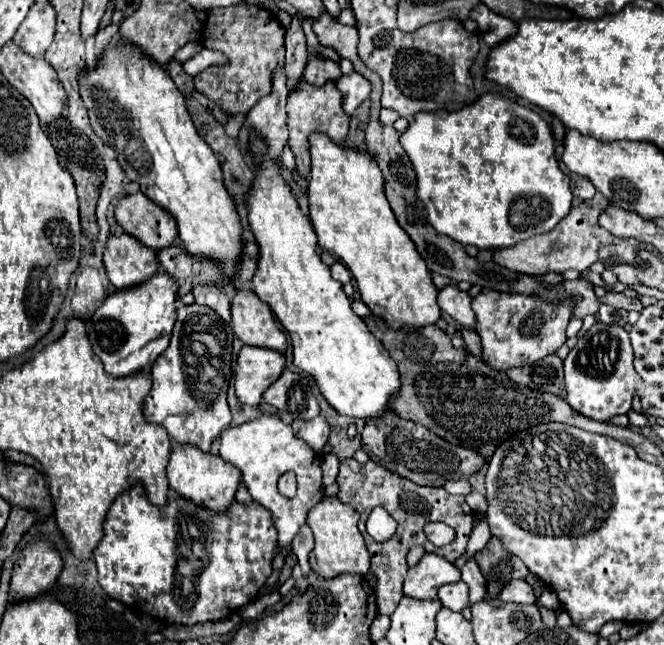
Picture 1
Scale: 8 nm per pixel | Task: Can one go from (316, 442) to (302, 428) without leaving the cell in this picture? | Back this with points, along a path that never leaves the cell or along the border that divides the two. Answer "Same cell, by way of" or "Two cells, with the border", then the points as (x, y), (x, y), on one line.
Same cell, by way of (308, 434)

